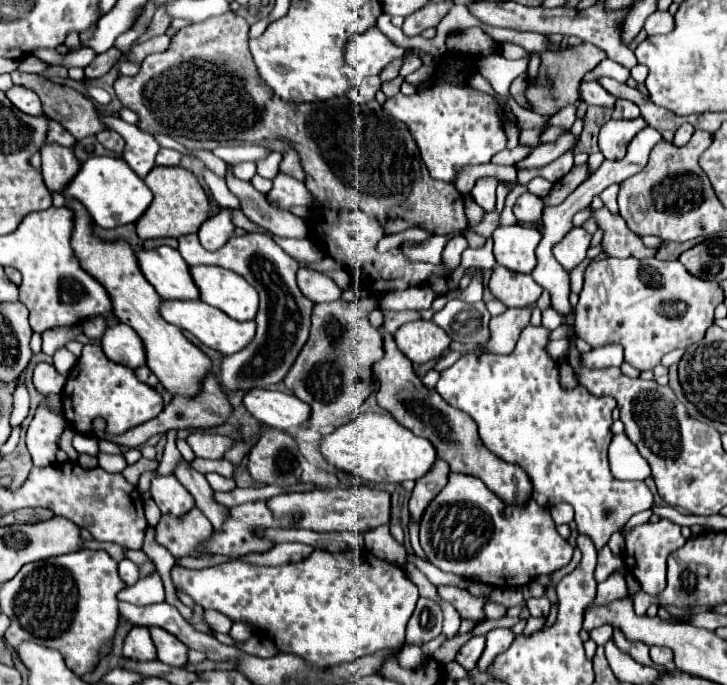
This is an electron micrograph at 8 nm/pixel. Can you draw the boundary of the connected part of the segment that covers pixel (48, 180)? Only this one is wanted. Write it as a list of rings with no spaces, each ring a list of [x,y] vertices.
[[[45,146],[41,148],[41,172],[45,186],[51,192],[63,192],[67,184],[73,180],[81,164],[77,164],[77,158],[71,148],[63,146]]]

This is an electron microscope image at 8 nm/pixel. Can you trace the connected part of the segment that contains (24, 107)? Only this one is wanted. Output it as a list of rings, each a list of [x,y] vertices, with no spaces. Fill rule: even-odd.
[[[13,86],[7,92],[7,98],[11,100],[13,106],[17,106],[21,112],[29,114],[29,116],[43,116],[41,110],[41,100],[37,98],[37,94],[33,94],[31,90],[25,90],[23,86]]]

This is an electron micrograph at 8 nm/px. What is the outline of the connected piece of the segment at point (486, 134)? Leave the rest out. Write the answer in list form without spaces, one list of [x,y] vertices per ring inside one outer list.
[[[467,82],[465,90],[461,90],[461,86],[433,86],[431,90],[411,96],[399,92],[383,104],[393,118],[409,126],[431,178],[443,182],[455,182],[459,170],[465,166],[489,164],[491,158],[505,148],[507,136],[505,130],[501,130],[501,122],[497,122],[497,106],[495,98],[473,90]]]

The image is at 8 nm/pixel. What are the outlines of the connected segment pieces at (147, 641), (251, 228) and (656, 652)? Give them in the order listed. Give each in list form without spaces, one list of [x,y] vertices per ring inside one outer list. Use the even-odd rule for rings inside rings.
[[[133,628],[123,644],[123,658],[135,660],[135,662],[149,662],[157,660],[157,650],[151,642],[149,630],[145,628]]]
[[[233,210],[233,224],[237,226],[237,228],[245,228],[247,232],[257,232],[257,224],[253,224],[241,210]]]
[[[653,646],[651,648],[651,660],[659,666],[669,666],[673,662],[673,652],[669,648],[659,648],[659,646]]]

